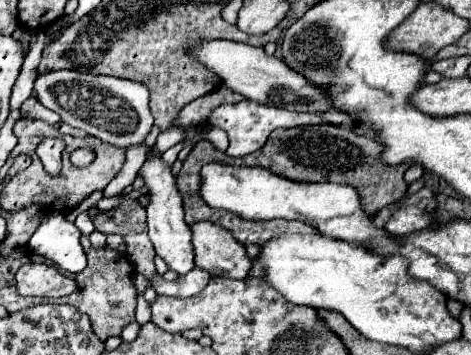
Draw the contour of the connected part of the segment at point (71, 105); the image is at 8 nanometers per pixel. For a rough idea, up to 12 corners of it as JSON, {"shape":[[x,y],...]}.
{"shape":[[78,71],[38,75],[38,101],[116,147],[144,145],[150,93]]}

